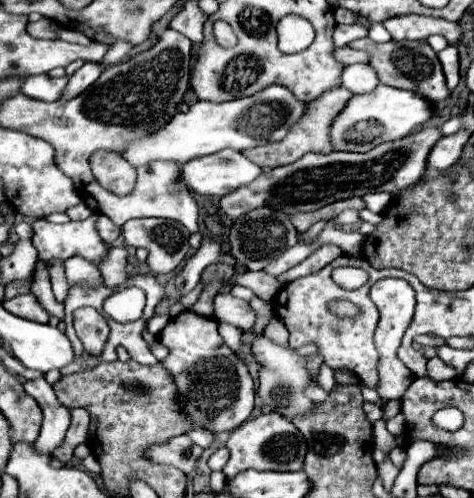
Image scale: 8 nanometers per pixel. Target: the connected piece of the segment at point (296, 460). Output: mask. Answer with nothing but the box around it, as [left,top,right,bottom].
[222,411,308,481]

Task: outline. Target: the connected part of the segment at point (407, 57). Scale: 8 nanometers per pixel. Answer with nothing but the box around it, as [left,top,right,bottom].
[350,37,450,103]

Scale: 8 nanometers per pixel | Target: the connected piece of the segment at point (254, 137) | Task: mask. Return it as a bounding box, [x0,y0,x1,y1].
[122,83,306,167]

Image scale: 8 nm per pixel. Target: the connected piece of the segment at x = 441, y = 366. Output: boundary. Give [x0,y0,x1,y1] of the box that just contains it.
[428,357,458,381]

